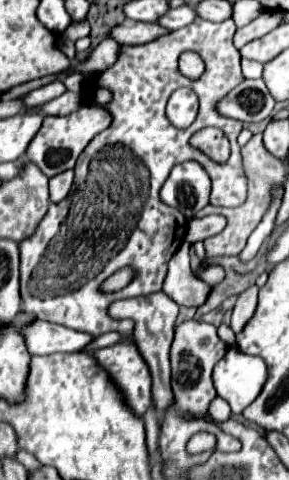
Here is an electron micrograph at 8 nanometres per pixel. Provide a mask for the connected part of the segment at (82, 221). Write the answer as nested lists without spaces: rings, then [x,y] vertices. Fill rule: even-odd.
[[[197,17],[193,23],[179,31],[171,31],[155,41],[143,43],[143,45],[121,45],[119,57],[115,65],[109,69],[93,75],[89,81],[85,81],[91,87],[107,87],[111,91],[111,101],[103,105],[103,109],[111,115],[111,125],[95,135],[91,143],[85,147],[83,155],[79,157],[75,165],[75,185],[61,203],[51,203],[45,219],[37,227],[37,233],[33,237],[27,237],[19,249],[21,249],[21,311],[33,317],[41,317],[49,323],[57,323],[81,333],[89,333],[91,337],[99,337],[109,331],[117,331],[123,341],[131,341],[131,333],[134,329],[134,321],[131,319],[113,319],[109,315],[109,305],[117,299],[131,299],[131,297],[145,297],[151,293],[161,291],[165,275],[167,275],[167,263],[171,255],[179,249],[184,241],[187,219],[178,209],[163,205],[159,199],[159,189],[165,183],[171,169],[183,161],[197,161],[203,165],[207,175],[213,183],[213,205],[221,207],[237,207],[245,201],[245,175],[241,173],[241,153],[237,145],[237,135],[243,129],[243,123],[235,123],[227,117],[221,117],[215,113],[215,103],[225,97],[233,87],[245,81],[239,65],[239,51],[233,47],[233,35],[235,35],[235,23],[233,19],[225,19],[221,23],[205,21]],[[183,51],[195,51],[205,61],[205,73],[201,79],[191,81],[183,77],[177,69],[177,59]],[[179,87],[191,87],[199,97],[199,115],[187,129],[177,129],[171,125],[171,121],[165,115],[165,105],[171,93]],[[203,127],[217,127],[223,129],[231,143],[231,157],[225,165],[211,161],[201,151],[189,147],[189,139],[195,131]],[[121,267],[135,267],[139,271],[137,279],[131,281],[125,289],[117,293],[101,293],[99,285],[103,279],[107,279],[113,271]]]

